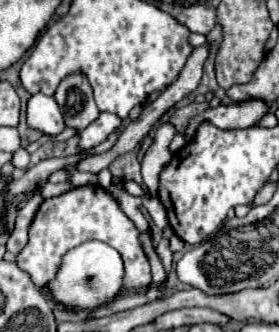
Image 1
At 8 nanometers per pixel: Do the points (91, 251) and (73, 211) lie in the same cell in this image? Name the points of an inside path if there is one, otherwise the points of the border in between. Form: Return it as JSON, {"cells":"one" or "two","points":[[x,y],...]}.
{"cells":"two","points":[[58,273],[63,258],[69,250],[77,248],[83,242],[98,240],[99,242],[109,244],[109,246],[119,251],[123,259],[124,274]]}

